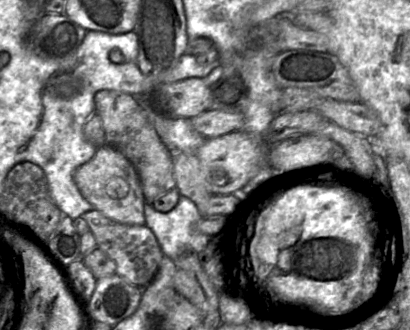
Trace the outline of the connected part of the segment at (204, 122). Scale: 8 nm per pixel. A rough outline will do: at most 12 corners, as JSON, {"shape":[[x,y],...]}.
{"shape":[[207,110],[190,120],[206,139],[239,131],[243,112]]}

